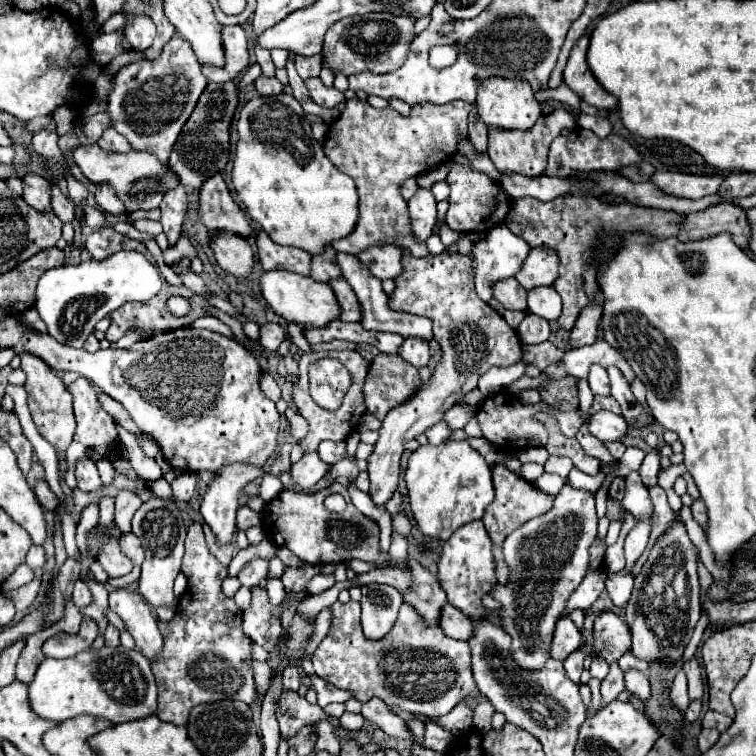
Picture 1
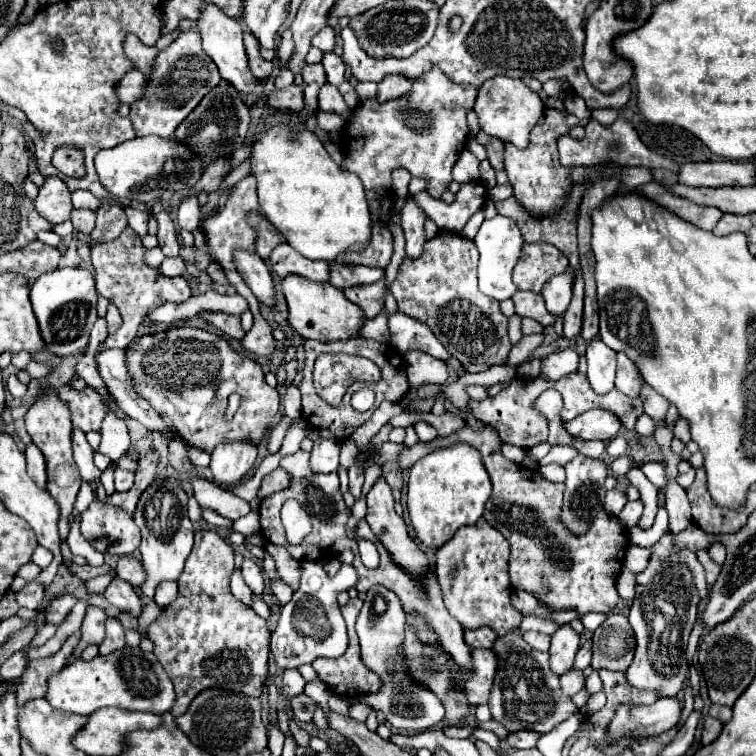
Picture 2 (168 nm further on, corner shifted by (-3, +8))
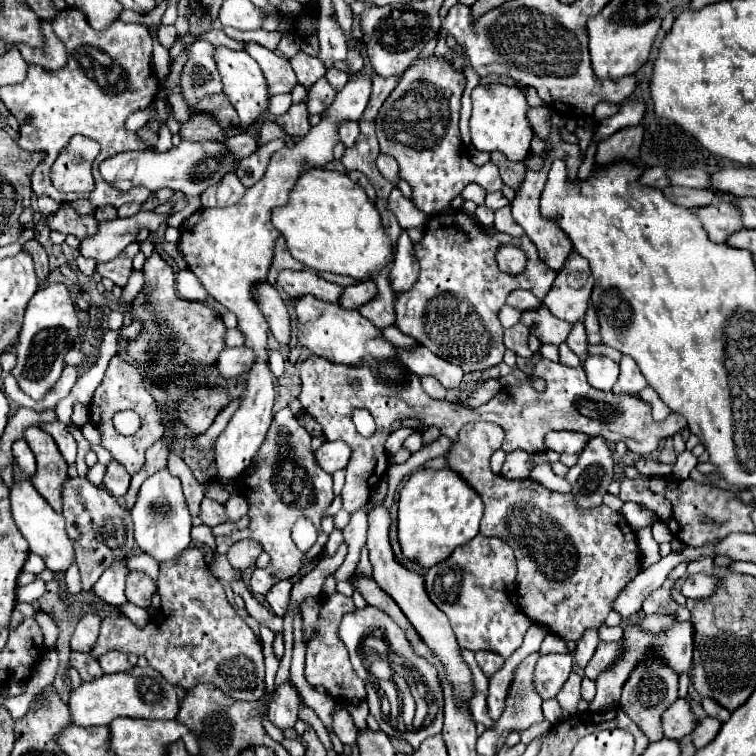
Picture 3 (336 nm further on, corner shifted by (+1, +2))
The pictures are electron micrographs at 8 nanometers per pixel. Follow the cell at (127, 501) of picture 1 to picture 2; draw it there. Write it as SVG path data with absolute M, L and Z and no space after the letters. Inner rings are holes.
M120 467L114 471L114 479L116 479L116 491L128 491L134 485L134 473Z

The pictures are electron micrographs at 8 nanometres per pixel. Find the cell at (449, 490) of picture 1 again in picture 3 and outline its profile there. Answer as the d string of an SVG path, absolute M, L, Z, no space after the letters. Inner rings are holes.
M418 469L400 491L398 501L398 541L404 557L428 569L444 561L458 545L468 543L482 519L484 503L460 473L452 469Z

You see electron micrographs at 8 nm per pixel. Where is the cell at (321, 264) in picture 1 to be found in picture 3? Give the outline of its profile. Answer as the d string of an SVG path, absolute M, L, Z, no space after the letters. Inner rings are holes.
M366 279L362 283L344 287L344 293L340 295L340 305L346 309L358 309L360 305L364 305L366 301L370 301L376 295L376 285L372 279Z

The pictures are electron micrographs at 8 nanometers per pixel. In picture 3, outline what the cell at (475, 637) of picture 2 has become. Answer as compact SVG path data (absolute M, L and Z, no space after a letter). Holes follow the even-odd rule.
M476 651L476 661L478 661L480 669L488 677L492 675L492 671L498 671L502 667L502 663L504 663L504 659L498 653L494 653L494 651Z

